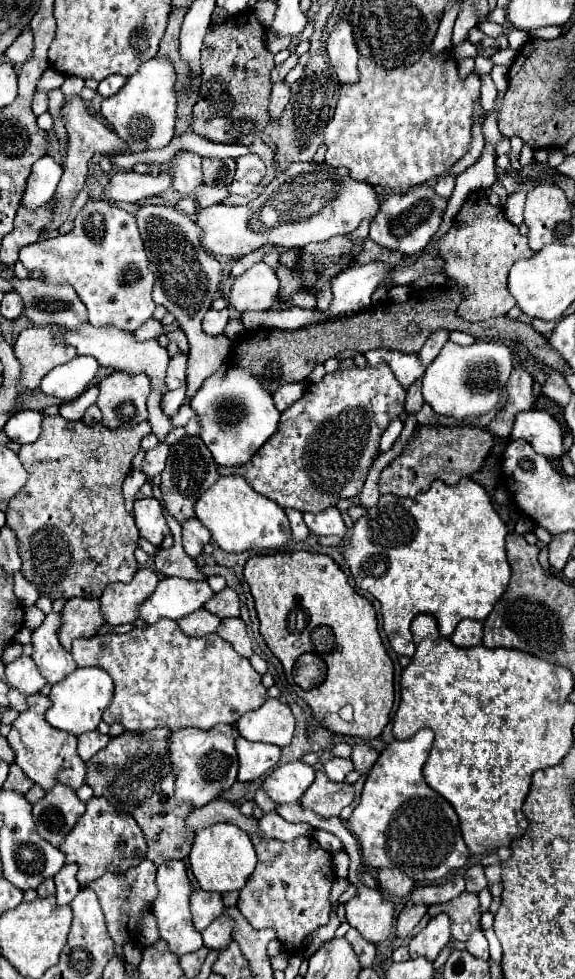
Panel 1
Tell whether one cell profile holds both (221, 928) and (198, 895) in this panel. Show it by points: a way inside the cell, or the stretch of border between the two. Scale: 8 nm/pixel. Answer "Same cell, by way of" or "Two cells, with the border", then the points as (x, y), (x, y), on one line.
Two cells, with the border (202, 933), (203, 930), (207, 928), (207, 926), (210, 926), (217, 918), (219, 918), (219, 916), (221, 916), (221, 914), (224, 913)

